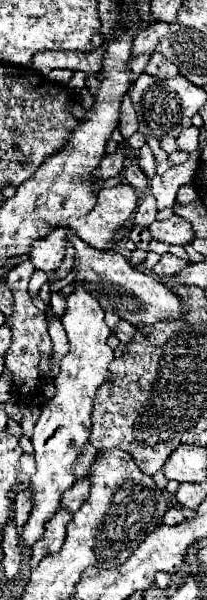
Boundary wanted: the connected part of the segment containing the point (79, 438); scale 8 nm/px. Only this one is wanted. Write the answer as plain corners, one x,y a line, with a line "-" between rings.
77,284
75,292
67,296
67,310
61,316
61,322
69,338
69,352
63,356
61,372
55,378
57,394
53,400
47,402
47,406
43,406
31,436
35,448
33,456
37,460
37,472
31,476
31,494
33,494
31,516
27,524
21,528
23,548
27,550
45,534
45,524
57,512
63,492
69,490
75,482
73,466
79,454
83,452
91,432
91,410
93,410
95,392
109,378
109,366
115,360
113,350
107,344
111,330
103,320
103,310
97,304
97,300
85,288
81,288
81,284

